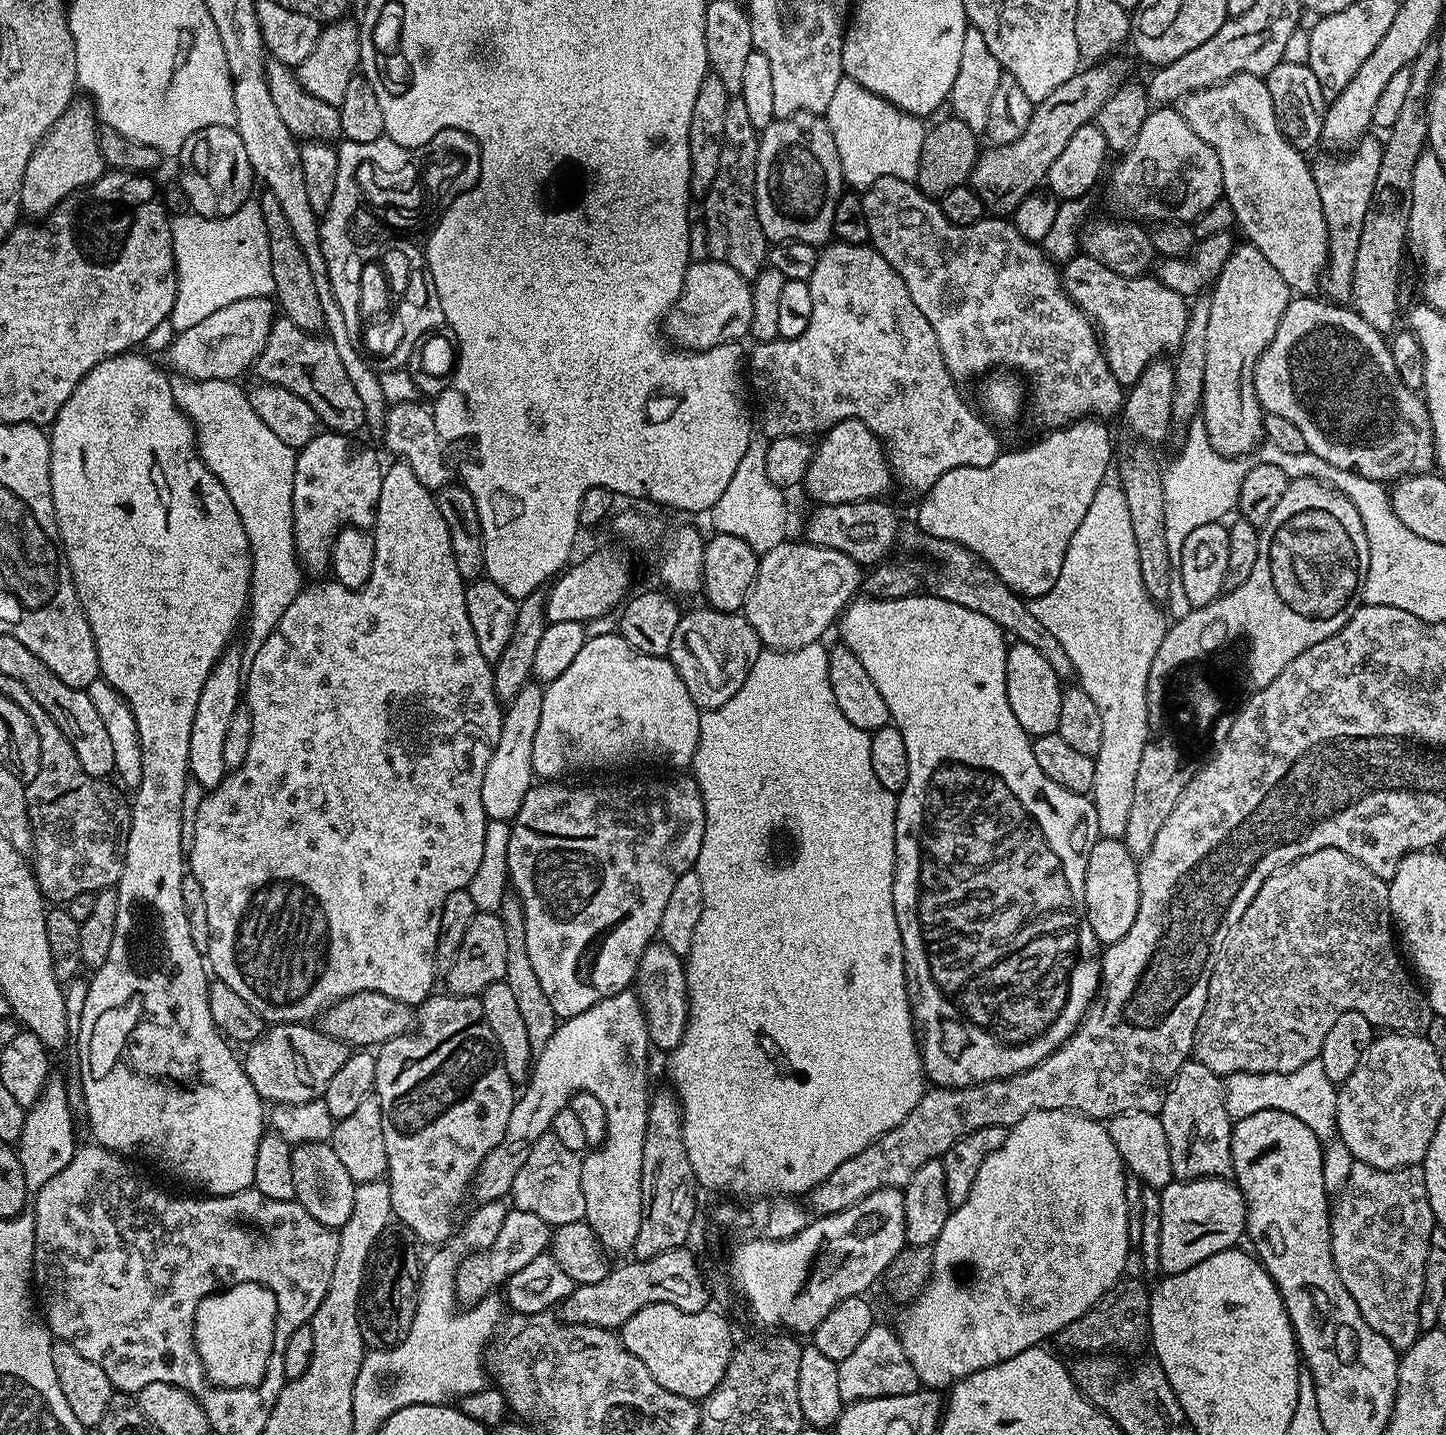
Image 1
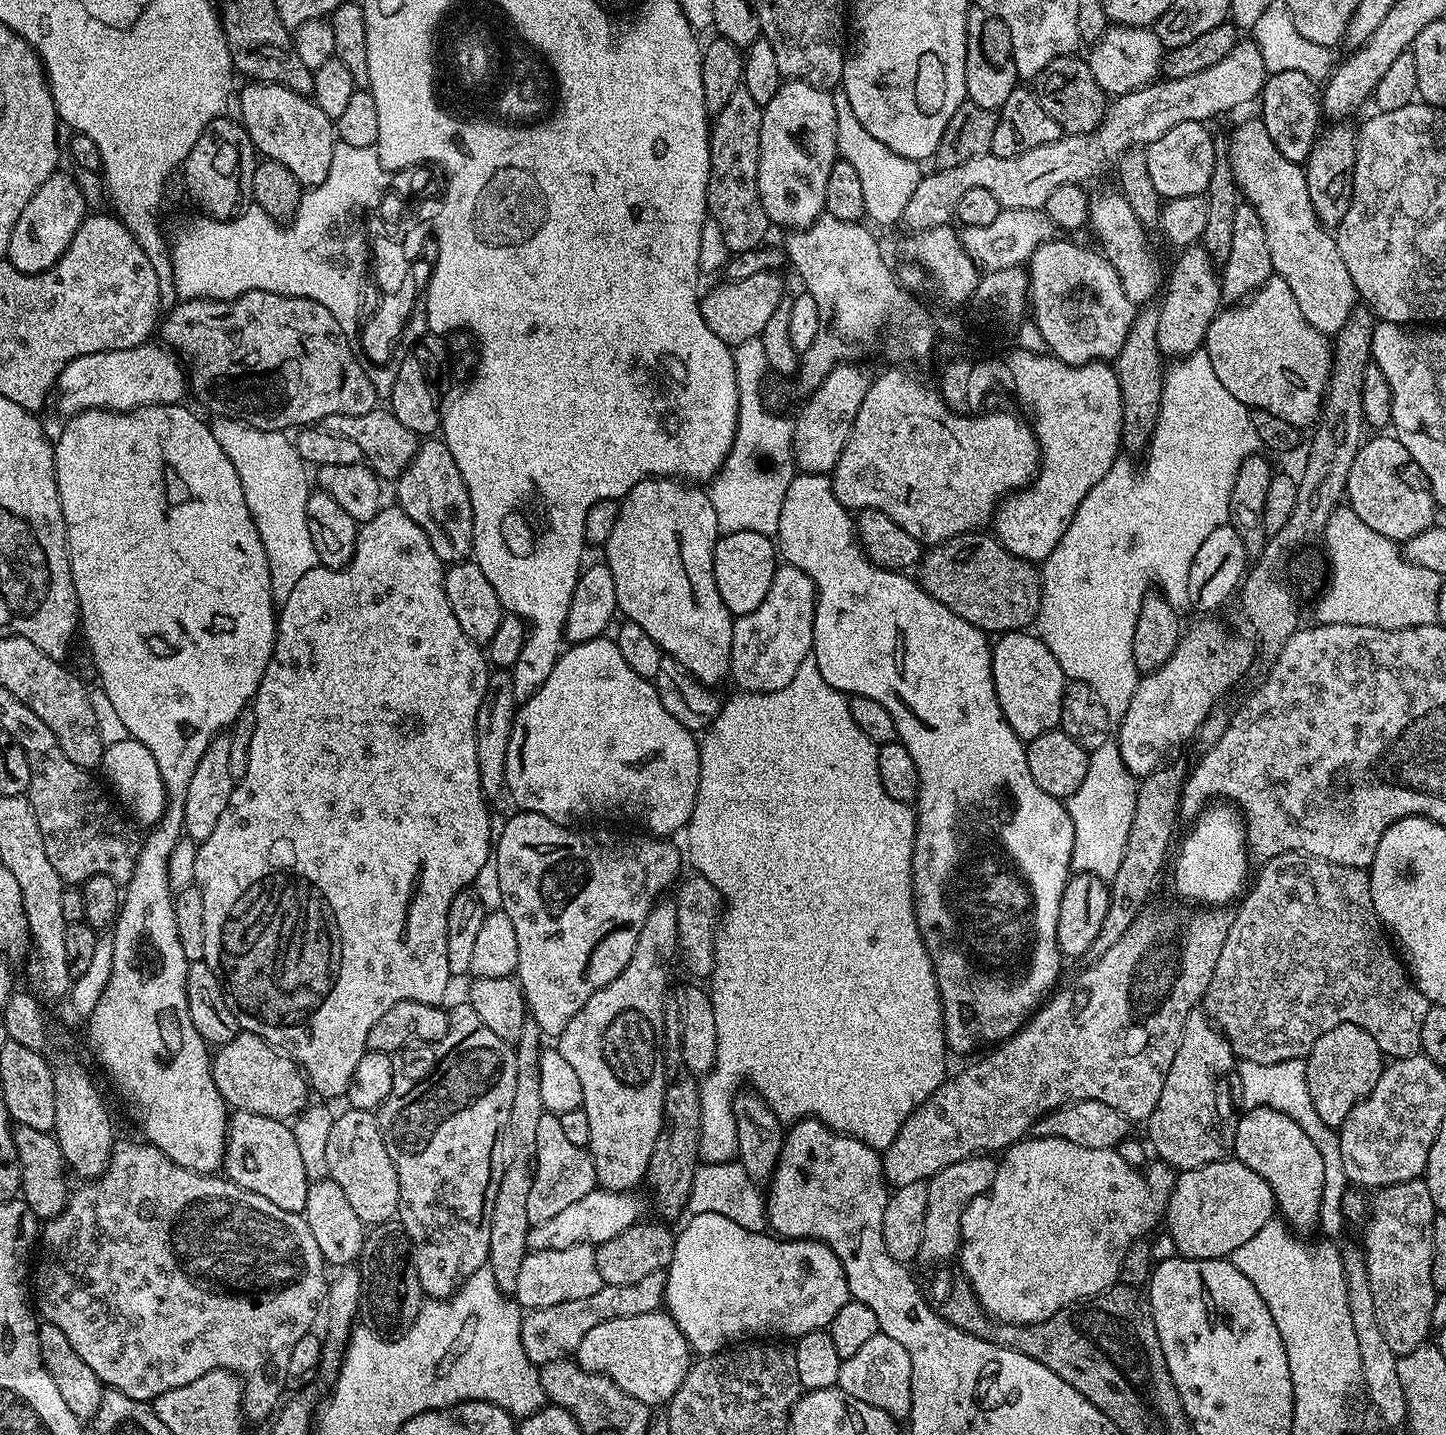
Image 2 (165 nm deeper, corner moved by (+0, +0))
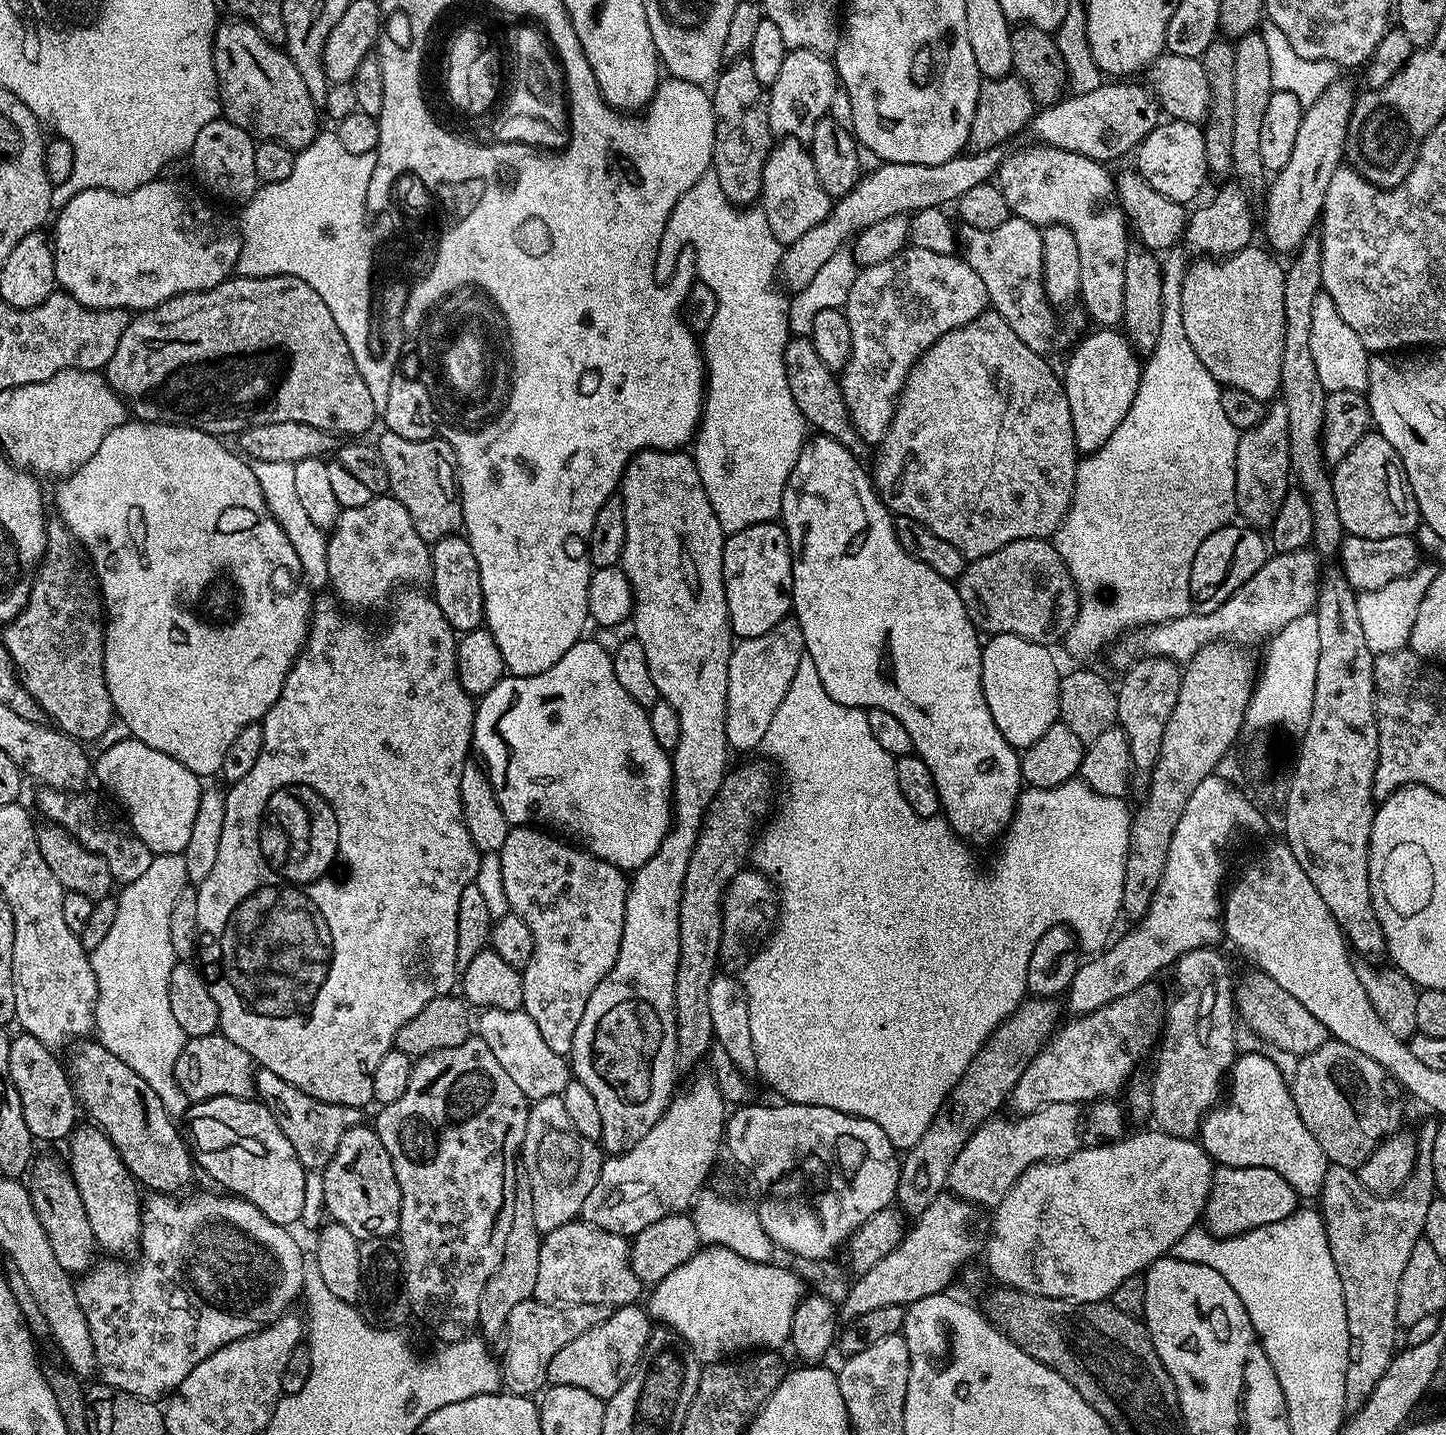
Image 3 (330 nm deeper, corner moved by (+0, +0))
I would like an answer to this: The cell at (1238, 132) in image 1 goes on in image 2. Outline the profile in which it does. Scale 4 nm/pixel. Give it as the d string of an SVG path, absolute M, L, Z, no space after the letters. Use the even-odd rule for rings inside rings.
M1263 119L1244 120L1232 132L1232 141L1228 144L1226 155L1228 165L1234 174L1234 182L1240 190L1241 197L1248 203L1262 220L1262 230L1266 232L1266 246L1270 246L1270 262L1275 275L1281 276L1294 293L1298 302L1298 310L1310 322L1314 330L1332 338L1348 324L1358 304L1356 287L1350 278L1350 270L1346 270L1346 262L1342 262L1342 254L1338 254L1336 237L1329 229L1324 228L1314 214L1314 206L1310 206L1310 190L1306 190L1304 169L1299 164L1291 164L1282 158L1274 142L1270 142L1270 134L1266 134Z

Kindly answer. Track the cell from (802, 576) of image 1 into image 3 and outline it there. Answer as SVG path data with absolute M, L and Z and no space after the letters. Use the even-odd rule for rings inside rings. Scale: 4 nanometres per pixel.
M785 618L766 634L758 634L758 638L740 640L730 654L730 670L726 686L726 738L729 749L748 752L751 748L759 749L766 738L766 730L774 718L774 710L782 706L782 698L786 698L786 690L790 690L790 682L794 682L794 674L798 672L798 662L805 655L804 639L800 624L795 618Z

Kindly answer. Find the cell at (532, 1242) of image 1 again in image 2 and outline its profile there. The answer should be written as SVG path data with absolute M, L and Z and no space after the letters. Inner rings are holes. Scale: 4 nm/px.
M599 1186L592 1189L586 1198L578 1198L570 1206L554 1214L554 1218L547 1219L541 1224L534 1224L528 1230L528 1247L531 1251L538 1250L566 1250L566 1246L590 1244L599 1246L605 1244L631 1224L637 1223L640 1216L640 1200L635 1191L611 1192Z

